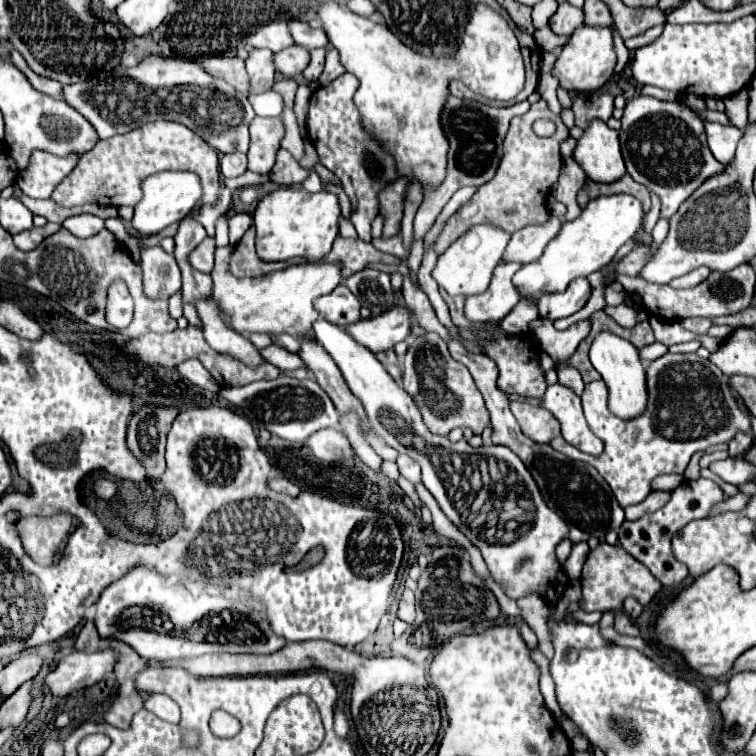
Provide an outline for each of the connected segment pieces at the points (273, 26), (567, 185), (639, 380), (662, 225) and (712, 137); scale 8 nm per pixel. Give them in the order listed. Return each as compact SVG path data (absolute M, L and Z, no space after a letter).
M278 19L278 21L272 21L272 23L260 27L256 33L252 33L248 37L248 43L252 47L268 47L270 51L278 53L278 51L290 47L294 43L294 39L290 39L286 21Z
M562 157L560 177L552 187L552 195L566 205L566 219L576 219L580 215L580 207L576 205L576 193L586 183L586 173L572 157Z
M602 331L592 341L590 361L592 361L594 369L602 375L602 379L608 387L610 409L618 417L626 417L626 419L640 415L642 407L646 405L646 373L644 373L644 367L638 359L638 349L630 341L614 335L612 331Z
M658 219L656 227L654 227L654 231L652 231L652 239L654 239L654 243L660 245L662 239L666 239L666 235L668 235L668 219Z
M706 123L706 135L708 135L708 147L712 155L728 165L734 161L736 145L742 139L742 131L738 127L728 127L720 123Z

